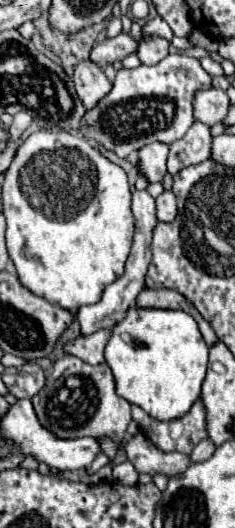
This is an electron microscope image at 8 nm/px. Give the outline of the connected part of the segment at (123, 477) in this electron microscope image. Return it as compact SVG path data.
M121 462L121 464L113 464L113 480L121 482L121 484L137 484L137 470L133 468L133 464Z

